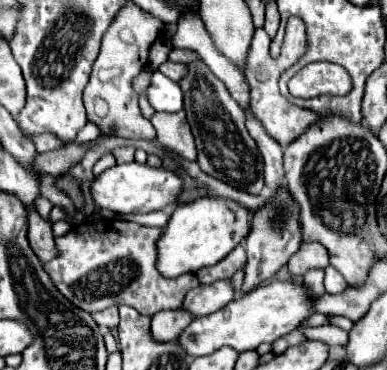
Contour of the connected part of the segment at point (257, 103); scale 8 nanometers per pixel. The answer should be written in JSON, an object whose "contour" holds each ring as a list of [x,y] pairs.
{"contour":[[[292,16],[288,19],[285,41],[287,41],[284,42],[285,52],[278,58],[271,58],[269,56],[269,36],[263,28],[257,28],[255,36],[251,40],[251,46],[249,46],[249,60],[245,66],[247,82],[255,84],[255,92],[251,92],[253,114],[261,120],[261,124],[265,126],[269,136],[281,144],[293,142],[301,132],[305,132],[305,128],[309,128],[309,124],[313,124],[313,120],[319,120],[319,116],[309,112],[307,108],[299,108],[299,106],[291,104],[289,100],[285,100],[285,96],[281,96],[279,86],[277,86],[277,80],[283,74],[283,70],[291,68],[305,54],[307,34],[305,34],[305,24],[301,18]]]}

